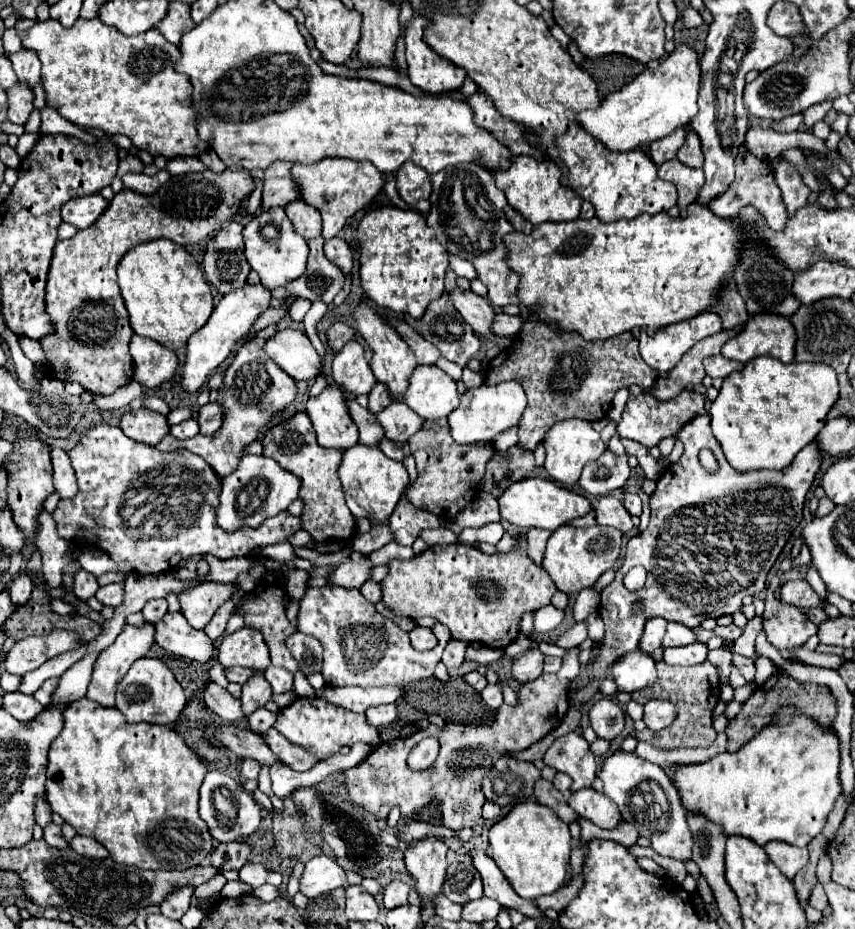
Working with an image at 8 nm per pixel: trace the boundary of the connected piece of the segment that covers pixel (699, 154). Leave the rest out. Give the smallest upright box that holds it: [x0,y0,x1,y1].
[677,131,703,167]

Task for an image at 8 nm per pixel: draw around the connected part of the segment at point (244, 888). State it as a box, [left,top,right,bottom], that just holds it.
[221,881,253,897]

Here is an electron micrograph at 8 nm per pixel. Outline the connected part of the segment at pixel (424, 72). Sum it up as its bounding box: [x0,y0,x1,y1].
[405,15,465,93]

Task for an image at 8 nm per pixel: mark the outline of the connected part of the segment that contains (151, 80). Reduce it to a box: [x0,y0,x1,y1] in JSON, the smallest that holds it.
[21,19,211,159]

